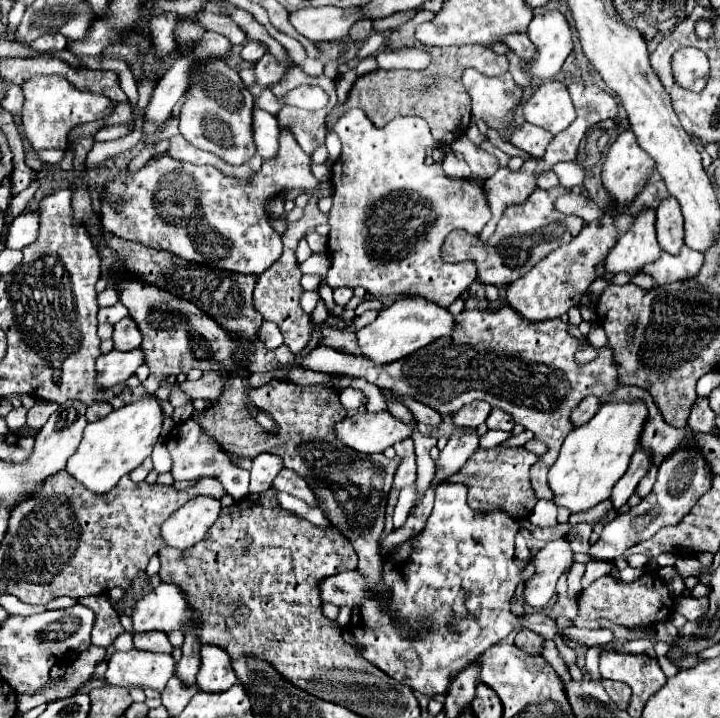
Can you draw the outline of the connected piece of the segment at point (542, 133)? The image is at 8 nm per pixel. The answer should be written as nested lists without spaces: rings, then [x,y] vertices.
[[[521,124],[521,126],[515,126],[509,142],[515,146],[515,148],[521,148],[525,150],[527,154],[531,156],[543,156],[545,154],[545,148],[547,144],[551,142],[551,134],[539,126],[531,126],[531,124]]]

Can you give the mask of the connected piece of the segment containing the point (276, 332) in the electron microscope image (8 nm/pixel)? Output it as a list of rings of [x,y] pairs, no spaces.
[[[264,321],[257,332],[257,336],[271,350],[283,344],[283,335],[274,322]]]

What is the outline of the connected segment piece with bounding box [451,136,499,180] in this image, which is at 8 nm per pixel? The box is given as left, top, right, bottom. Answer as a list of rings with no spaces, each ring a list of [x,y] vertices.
[[[467,136],[459,138],[459,142],[453,142],[453,144],[451,144],[451,150],[463,156],[463,160],[469,164],[471,174],[473,174],[475,178],[487,180],[487,178],[491,178],[491,176],[495,174],[495,170],[499,168],[497,158],[491,156],[491,154],[487,154],[485,150],[477,148],[473,142],[469,142]]]

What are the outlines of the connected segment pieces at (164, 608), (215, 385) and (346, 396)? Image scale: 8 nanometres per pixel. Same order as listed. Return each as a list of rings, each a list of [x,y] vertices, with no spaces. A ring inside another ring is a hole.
[[[159,584],[149,594],[143,594],[133,606],[133,632],[147,630],[183,630],[191,632],[193,612],[177,586]]]
[[[215,370],[211,372],[205,372],[199,380],[191,382],[191,380],[185,380],[185,382],[179,382],[177,384],[191,400],[209,400],[209,402],[215,402],[219,398],[219,394],[223,392],[223,386],[225,386],[225,378],[221,374],[217,374]]]
[[[349,388],[349,390],[343,390],[341,404],[345,406],[345,410],[355,410],[355,408],[367,404],[367,396],[365,396],[361,390],[353,390],[353,388]]]

